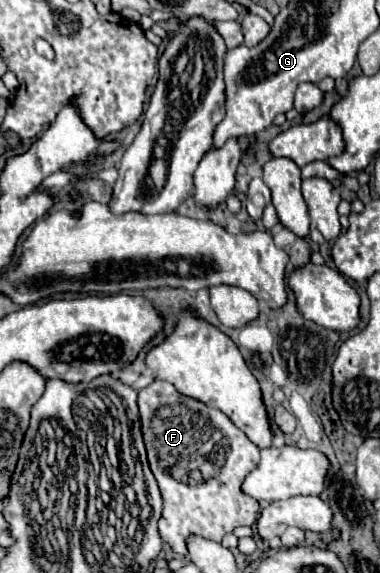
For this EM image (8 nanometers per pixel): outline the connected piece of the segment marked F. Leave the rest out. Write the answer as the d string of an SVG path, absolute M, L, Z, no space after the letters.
M154 380L142 388L138 392L138 406L148 462L164 498L158 530L170 550L186 556L186 540L190 536L222 542L234 528L254 526L260 514L260 502L244 494L242 482L248 470L258 466L260 450L246 434L224 412L180 394L164 380Z

